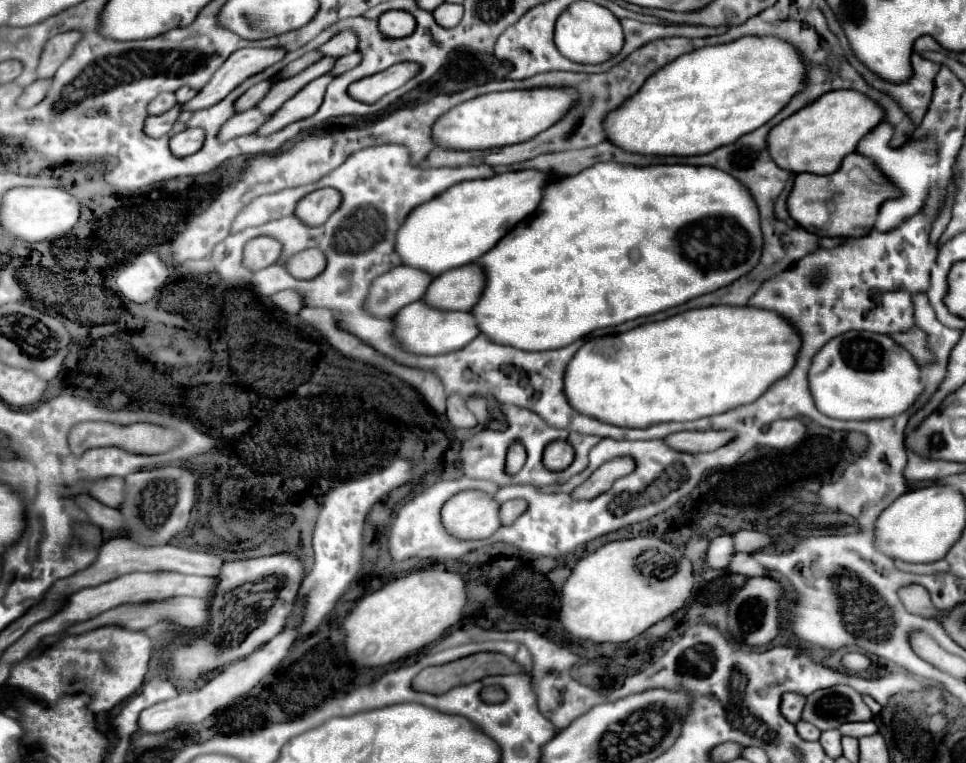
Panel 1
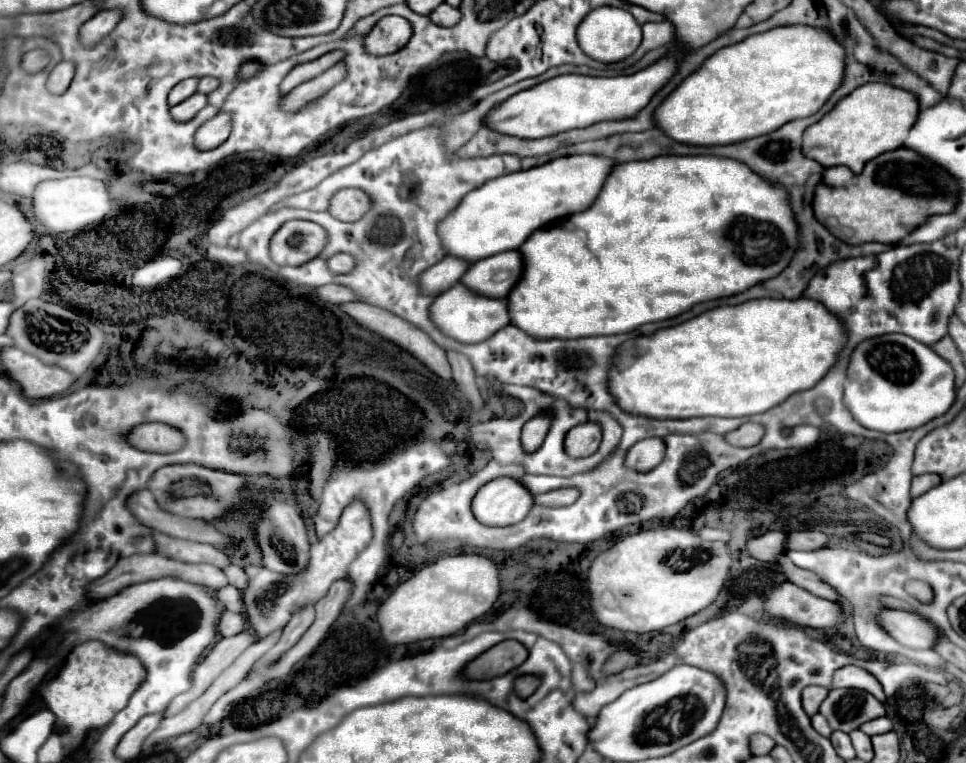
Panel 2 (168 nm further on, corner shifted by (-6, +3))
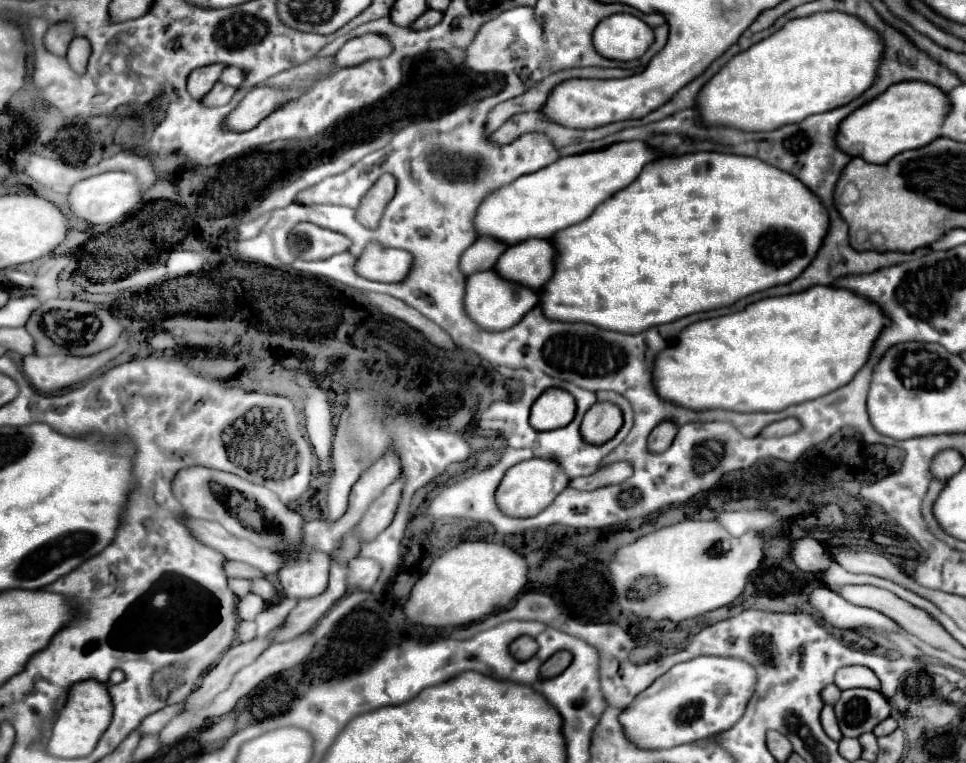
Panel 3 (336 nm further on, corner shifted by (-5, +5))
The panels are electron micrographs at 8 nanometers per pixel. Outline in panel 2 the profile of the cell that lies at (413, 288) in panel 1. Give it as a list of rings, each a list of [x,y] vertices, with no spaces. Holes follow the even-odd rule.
[[[445,256],[441,262],[437,262],[433,268],[425,270],[421,274],[421,290],[425,294],[441,294],[449,290],[449,286],[455,286],[463,274],[469,270],[471,262],[463,262],[463,258],[457,256]]]

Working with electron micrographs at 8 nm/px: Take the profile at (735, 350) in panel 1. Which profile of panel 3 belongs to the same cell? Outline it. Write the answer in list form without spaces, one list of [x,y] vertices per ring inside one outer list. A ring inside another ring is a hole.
[[[812,286],[798,294],[764,298],[740,312],[686,326],[676,336],[678,342],[656,354],[652,384],[662,400],[698,412],[712,408],[730,412],[778,412],[848,384],[868,360],[870,348],[884,326],[884,314],[876,304],[842,288]]]

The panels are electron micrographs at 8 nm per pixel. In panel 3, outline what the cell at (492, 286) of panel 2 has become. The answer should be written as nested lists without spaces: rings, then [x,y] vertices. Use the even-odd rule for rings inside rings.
[[[532,238],[508,246],[492,270],[510,282],[538,290],[550,280],[554,272],[552,258],[554,250],[550,242]]]

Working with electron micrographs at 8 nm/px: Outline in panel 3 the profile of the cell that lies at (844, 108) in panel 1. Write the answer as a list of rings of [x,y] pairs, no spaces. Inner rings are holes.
[[[900,82],[884,90],[880,96],[856,108],[844,118],[834,136],[836,146],[852,156],[870,164],[886,164],[892,156],[922,148],[940,136],[940,126],[948,114],[948,100],[942,90],[926,82]]]

